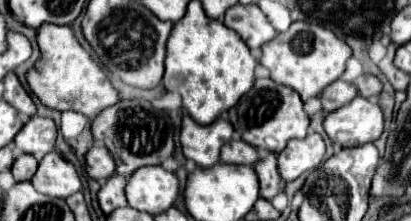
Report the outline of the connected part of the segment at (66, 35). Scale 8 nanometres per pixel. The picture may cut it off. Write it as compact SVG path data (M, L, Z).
M42 24L38 28L38 48L40 60L26 72L30 90L40 98L40 102L52 110L74 110L90 120L94 120L102 110L116 104L118 90L110 84L102 68L90 58L90 54L80 46L70 26Z

